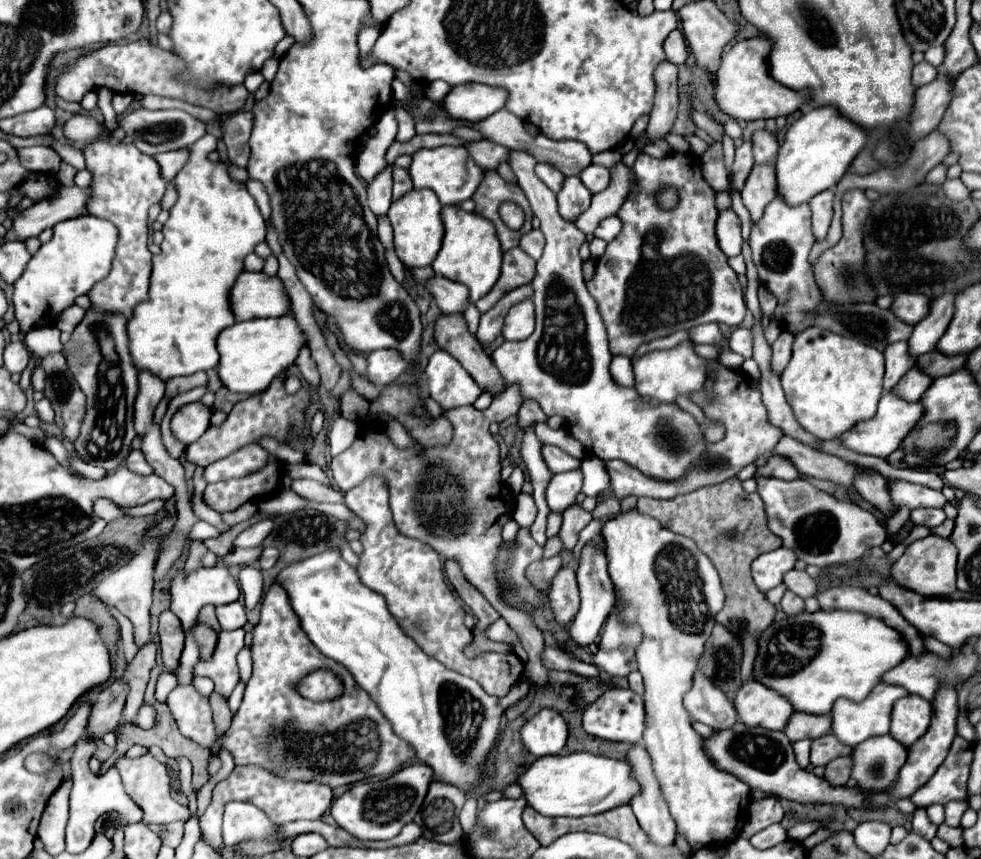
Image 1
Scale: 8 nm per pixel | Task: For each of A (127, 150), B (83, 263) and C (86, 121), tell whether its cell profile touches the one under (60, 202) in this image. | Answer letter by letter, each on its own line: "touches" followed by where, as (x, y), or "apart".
A: touches (89, 199)
B: touches (68, 219)
C: apart

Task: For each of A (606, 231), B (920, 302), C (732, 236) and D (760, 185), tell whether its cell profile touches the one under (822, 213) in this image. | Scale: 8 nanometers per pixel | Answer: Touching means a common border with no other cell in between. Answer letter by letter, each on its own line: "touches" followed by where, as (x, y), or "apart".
A: apart
B: apart
C: apart
D: apart

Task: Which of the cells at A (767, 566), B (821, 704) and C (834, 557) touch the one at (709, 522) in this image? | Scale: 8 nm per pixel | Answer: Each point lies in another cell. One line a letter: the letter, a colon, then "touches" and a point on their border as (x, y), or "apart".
A: touches (751, 569)
B: touches (757, 649)
C: touches (767, 518)

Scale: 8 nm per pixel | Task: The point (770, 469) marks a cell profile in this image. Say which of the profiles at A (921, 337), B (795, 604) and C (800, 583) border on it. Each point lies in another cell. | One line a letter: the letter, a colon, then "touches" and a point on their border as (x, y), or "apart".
A: apart
B: apart
C: apart

